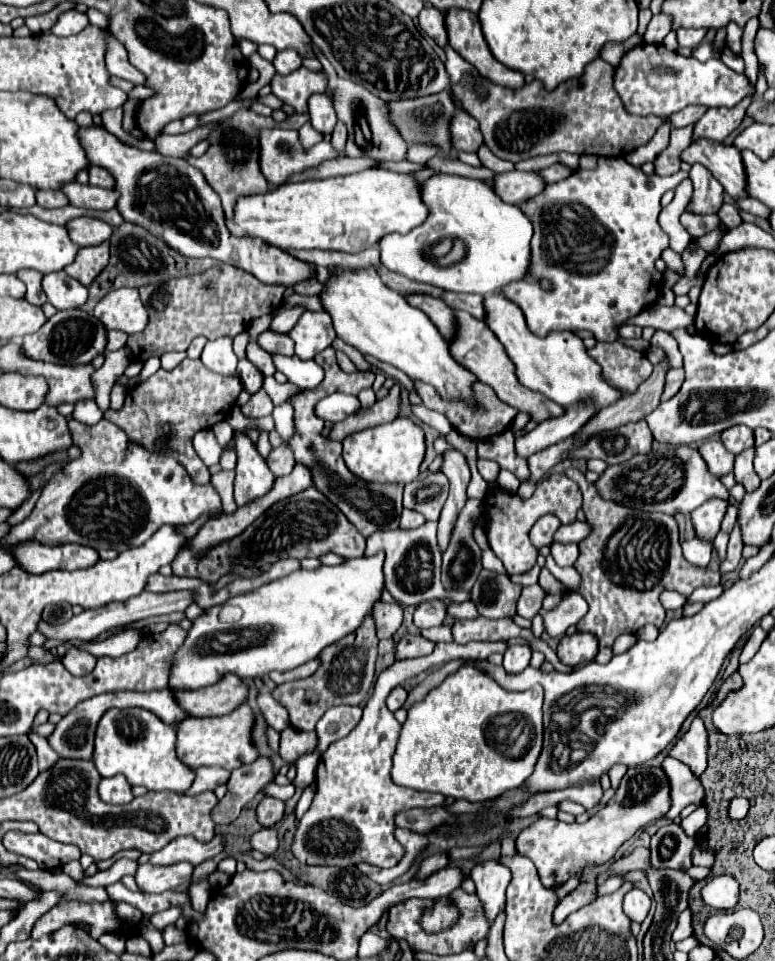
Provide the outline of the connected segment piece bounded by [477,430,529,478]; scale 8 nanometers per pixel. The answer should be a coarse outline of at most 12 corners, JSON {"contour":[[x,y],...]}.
{"contour":[[511,430],[477,442],[479,458],[495,460],[517,478],[529,476],[515,454]]}

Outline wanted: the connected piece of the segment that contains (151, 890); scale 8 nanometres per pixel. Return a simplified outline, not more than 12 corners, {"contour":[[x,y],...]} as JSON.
{"contour":[[143,864],[135,882],[145,894],[167,892],[189,882],[193,866]]}

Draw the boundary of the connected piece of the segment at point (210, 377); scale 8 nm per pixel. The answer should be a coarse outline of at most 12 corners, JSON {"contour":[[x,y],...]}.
{"contour":[[199,360],[157,370],[105,418],[175,458],[203,486],[193,450],[243,386]]}

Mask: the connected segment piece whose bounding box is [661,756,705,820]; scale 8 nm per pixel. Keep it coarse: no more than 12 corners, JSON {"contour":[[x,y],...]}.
{"contour":[[673,756],[661,768],[667,772],[673,804],[669,820],[689,804],[701,804],[705,790],[691,768]]}

